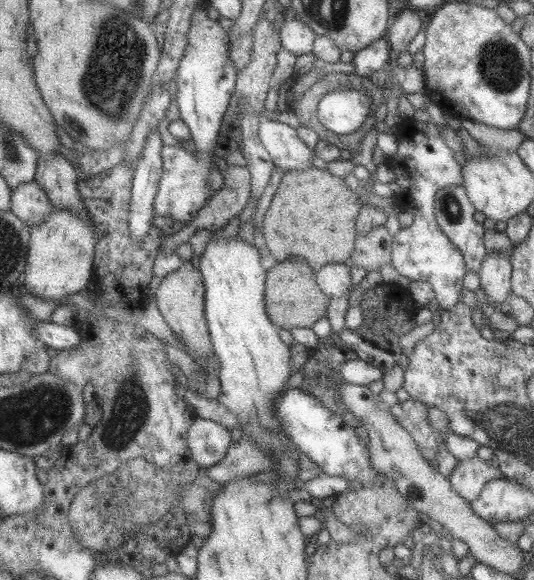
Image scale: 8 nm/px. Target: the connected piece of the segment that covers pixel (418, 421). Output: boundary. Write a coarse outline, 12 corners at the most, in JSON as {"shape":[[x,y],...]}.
{"shape":[[408,399],[387,411],[443,477],[459,460],[431,429],[428,407]]}

